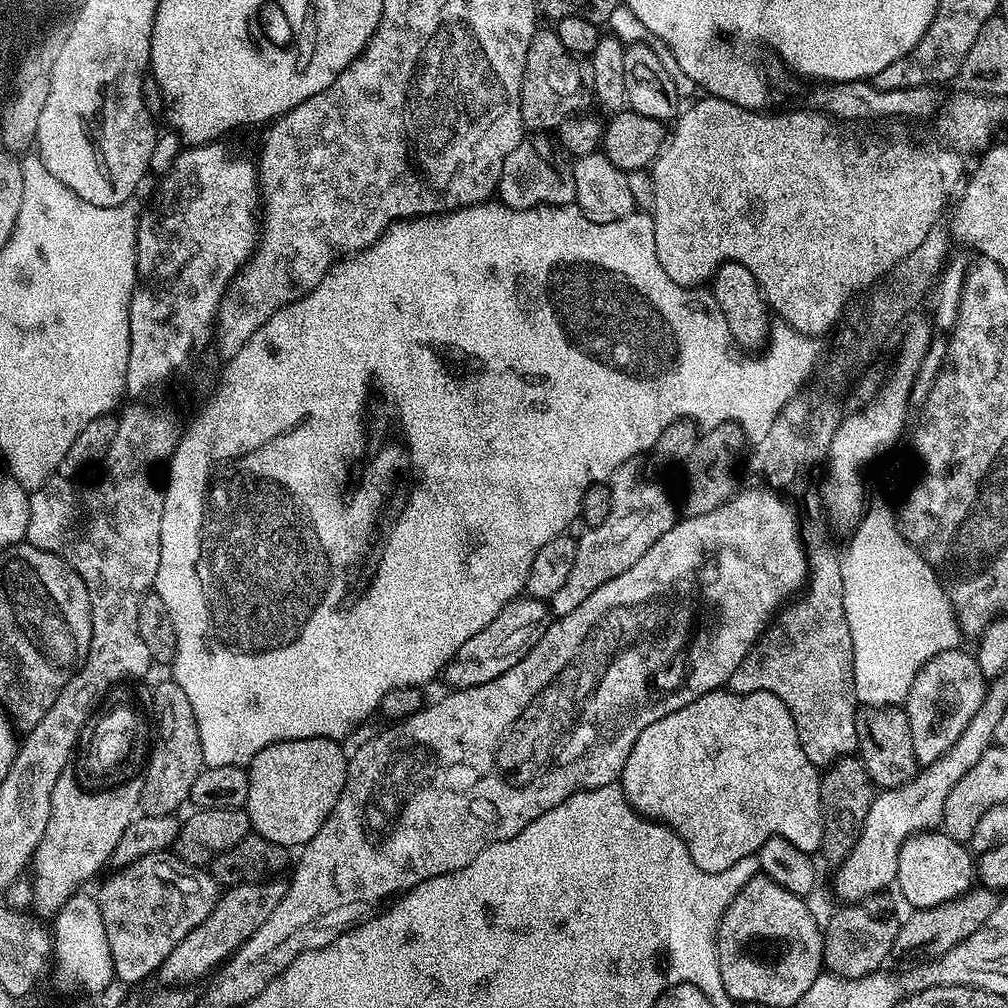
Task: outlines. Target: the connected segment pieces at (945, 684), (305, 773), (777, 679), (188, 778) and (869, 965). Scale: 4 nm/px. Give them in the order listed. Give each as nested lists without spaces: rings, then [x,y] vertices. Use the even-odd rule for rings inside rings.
[[[959,647],[930,658],[918,670],[908,691],[906,711],[910,722],[910,738],[914,742],[917,765],[933,764],[966,730],[970,718],[978,714],[984,701],[986,678],[975,655],[962,652]],[[985,680],[985,682],[984,682]]]
[[[326,738],[283,740],[266,746],[266,750],[262,750],[252,759],[246,768],[248,774],[246,811],[251,827],[257,835],[283,848],[296,850],[308,844],[310,838],[314,838],[314,834],[318,834],[322,822],[326,822],[346,786],[348,756],[340,747],[337,741]]]
[[[816,508],[810,509],[808,521],[803,521],[802,539],[808,558],[806,591],[780,609],[742,662],[738,662],[727,687],[734,692],[769,692],[782,698],[794,718],[806,758],[814,765],[827,766],[857,751],[858,701],[852,688],[851,636],[843,612],[838,552],[832,549],[828,528]]]
[[[171,678],[157,684],[153,696],[150,696],[150,706],[156,717],[154,741],[144,772],[138,810],[143,816],[173,815],[183,803],[189,801],[190,790],[204,767],[197,720],[190,698]]]
[[[887,895],[869,896],[867,900],[845,903],[823,925],[824,968],[833,976],[842,978],[862,978],[871,972],[881,971],[885,967],[884,959],[893,955],[896,947],[896,935],[901,921],[896,920],[892,908],[888,905]]]

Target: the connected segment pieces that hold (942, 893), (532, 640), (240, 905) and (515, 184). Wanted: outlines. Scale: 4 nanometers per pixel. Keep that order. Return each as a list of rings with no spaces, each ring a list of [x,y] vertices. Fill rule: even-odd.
[[[942,830],[919,832],[900,848],[896,884],[913,909],[938,906],[955,896],[963,896],[974,884],[973,853]]]
[[[517,598],[512,600],[470,642],[462,642],[458,650],[452,656],[452,661],[444,667],[442,680],[449,685],[449,689],[469,688],[478,686],[482,682],[490,682],[498,678],[498,674],[506,674],[510,666],[514,666],[531,650],[542,638],[542,634],[548,628],[550,623],[550,608],[543,600],[534,600],[531,598]]]
[[[280,878],[234,885],[221,891],[208,917],[194,926],[194,930],[190,930],[190,934],[186,934],[186,938],[182,938],[182,942],[178,942],[178,946],[174,946],[174,950],[170,950],[167,958],[160,963],[159,983],[164,986],[192,986],[195,980],[202,979],[208,971],[211,973],[219,969],[233,952],[237,952],[256,933],[258,926],[262,926],[262,922],[274,914],[274,906],[282,902],[286,893],[288,885]]]
[[[532,134],[529,135],[527,138],[520,141],[519,146],[514,150],[510,150],[510,154],[504,159],[502,162],[502,174],[500,175],[500,180],[496,183],[496,192],[498,193],[498,200],[499,203],[505,204],[506,206],[510,206],[511,208],[537,208],[540,204],[554,204],[554,205],[561,205],[561,204],[571,204],[576,199],[576,187],[574,186],[574,174],[572,173],[571,167],[566,166],[564,168],[564,164],[562,161],[556,157],[557,149],[554,147],[552,149],[552,144],[548,141],[549,137],[544,134]]]

